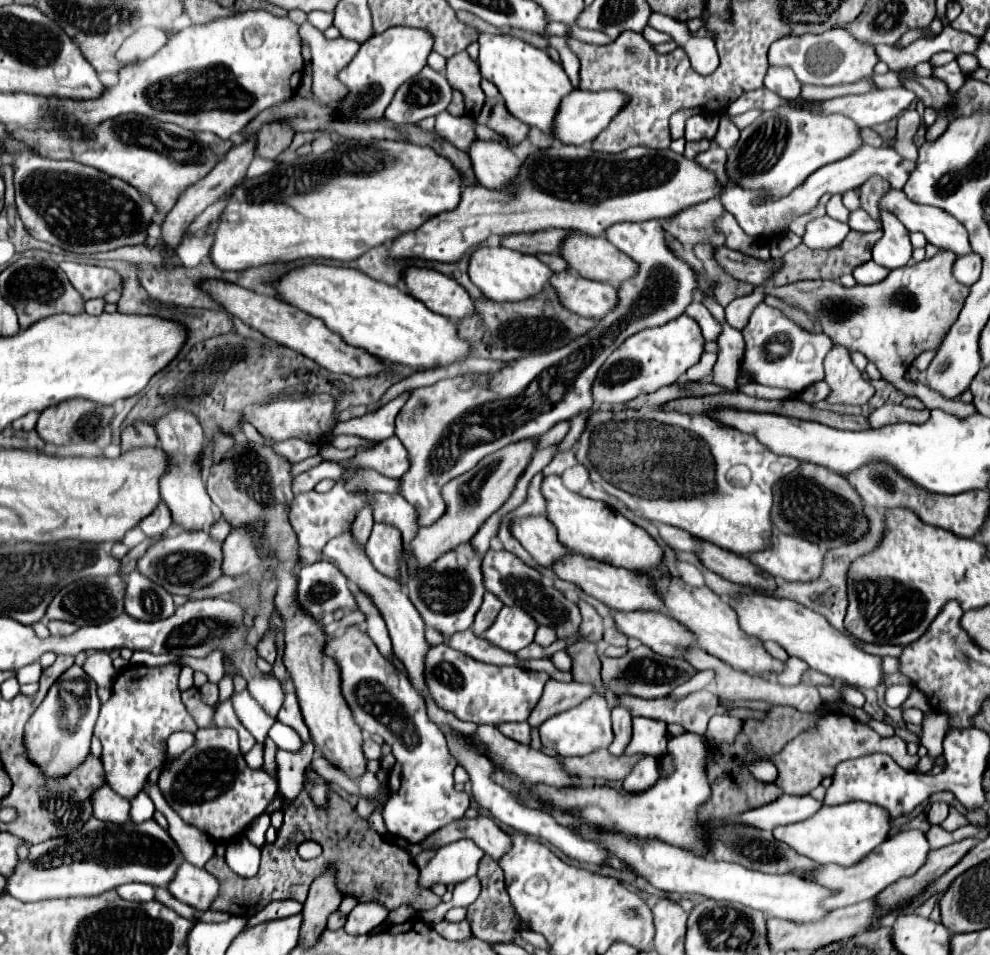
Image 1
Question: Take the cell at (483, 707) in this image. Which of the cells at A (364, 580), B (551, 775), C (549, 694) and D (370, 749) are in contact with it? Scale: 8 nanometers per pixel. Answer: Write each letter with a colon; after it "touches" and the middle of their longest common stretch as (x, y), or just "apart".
A: touches (423, 671)
B: touches (488, 724)
C: touches (538, 698)
D: apart

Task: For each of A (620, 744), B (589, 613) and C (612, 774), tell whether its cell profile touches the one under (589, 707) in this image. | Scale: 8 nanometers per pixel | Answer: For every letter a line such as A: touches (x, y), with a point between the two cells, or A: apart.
A: touches (611, 728)
B: apart
C: touches (583, 755)

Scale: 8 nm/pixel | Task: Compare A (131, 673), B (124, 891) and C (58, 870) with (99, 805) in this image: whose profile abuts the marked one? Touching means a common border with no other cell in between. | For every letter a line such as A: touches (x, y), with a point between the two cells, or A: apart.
A: touches (115, 792)
B: apart
C: touches (110, 821)

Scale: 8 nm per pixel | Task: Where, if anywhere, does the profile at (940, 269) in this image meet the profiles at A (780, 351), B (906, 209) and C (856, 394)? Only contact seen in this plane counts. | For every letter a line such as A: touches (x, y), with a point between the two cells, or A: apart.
A: touches (751, 313)
B: touches (950, 251)
C: touches (842, 345)

